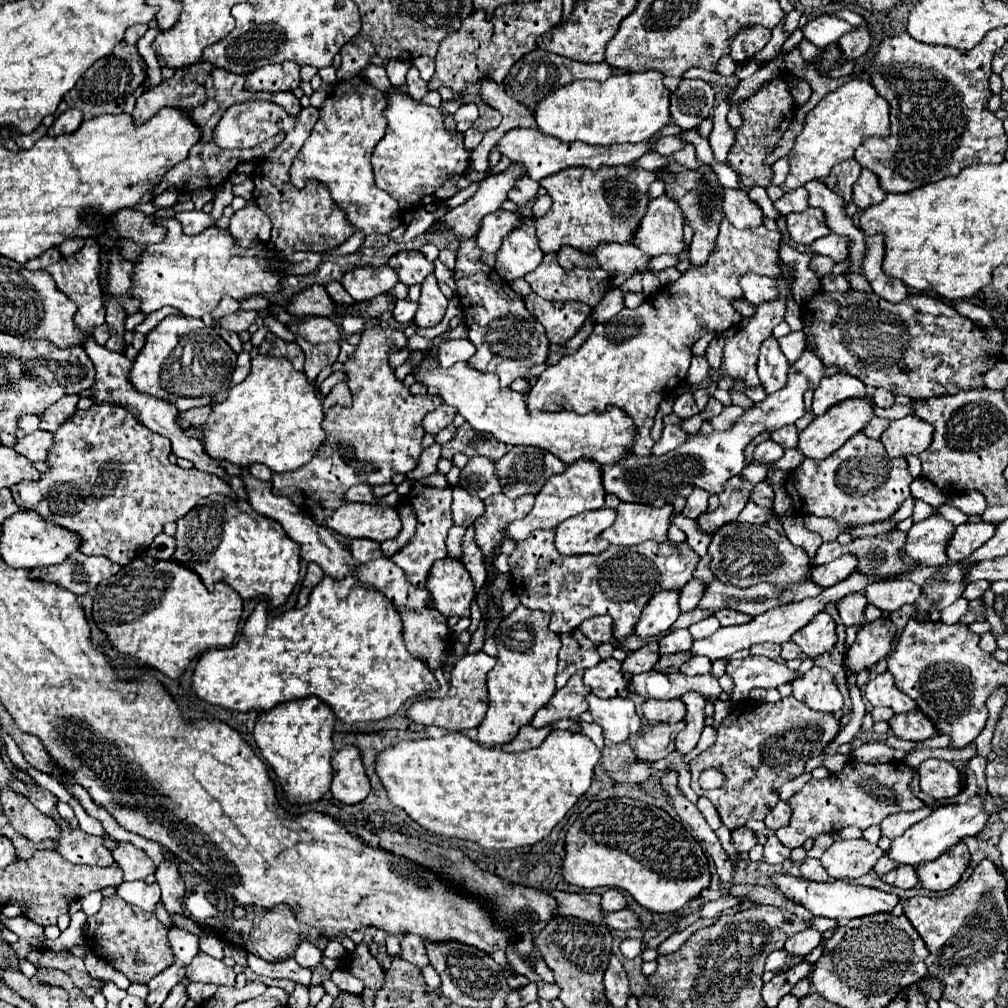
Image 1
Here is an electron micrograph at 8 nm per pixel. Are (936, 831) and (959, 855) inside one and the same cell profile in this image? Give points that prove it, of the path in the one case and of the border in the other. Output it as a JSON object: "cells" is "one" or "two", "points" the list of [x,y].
{"cells":"two","points":[[916,868],[921,863],[938,859],[945,851],[950,850],[952,846],[962,842]]}

